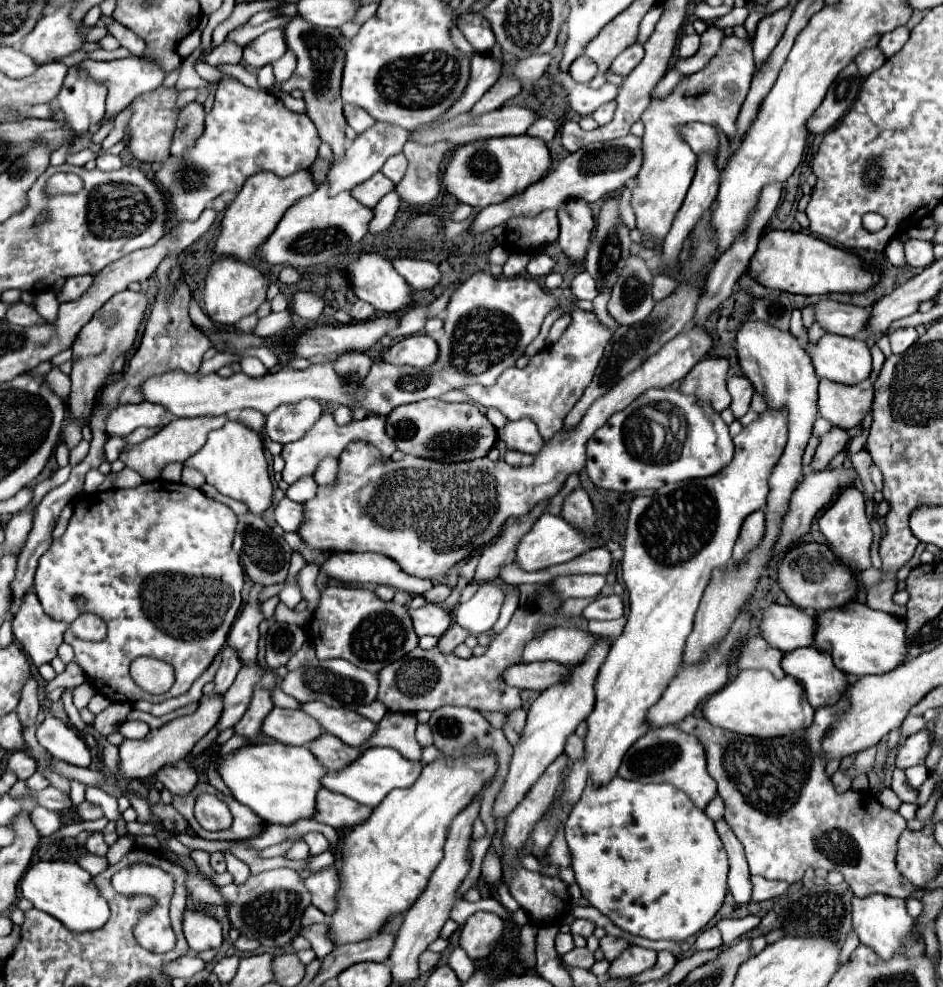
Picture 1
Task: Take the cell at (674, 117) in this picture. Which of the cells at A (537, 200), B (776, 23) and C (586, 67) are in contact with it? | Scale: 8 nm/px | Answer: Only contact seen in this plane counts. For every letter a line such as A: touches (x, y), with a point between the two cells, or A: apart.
A: touches (642, 162)
B: touches (752, 52)
C: apart

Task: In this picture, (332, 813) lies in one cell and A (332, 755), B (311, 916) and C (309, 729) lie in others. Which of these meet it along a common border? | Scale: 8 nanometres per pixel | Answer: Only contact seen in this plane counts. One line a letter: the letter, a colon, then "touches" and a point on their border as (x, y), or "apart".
A: apart
B: apart
C: apart

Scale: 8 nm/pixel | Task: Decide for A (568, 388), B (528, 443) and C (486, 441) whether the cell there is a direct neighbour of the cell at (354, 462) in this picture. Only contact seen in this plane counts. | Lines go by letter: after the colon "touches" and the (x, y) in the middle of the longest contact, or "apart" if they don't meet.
A: touches (553, 436)
B: touches (541, 448)
C: touches (444, 463)

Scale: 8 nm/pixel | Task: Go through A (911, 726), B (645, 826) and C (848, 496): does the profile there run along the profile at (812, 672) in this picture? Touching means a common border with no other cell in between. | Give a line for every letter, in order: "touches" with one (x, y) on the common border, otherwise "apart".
A: apart
B: apart
C: apart

